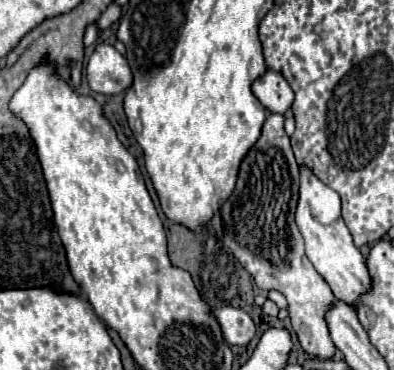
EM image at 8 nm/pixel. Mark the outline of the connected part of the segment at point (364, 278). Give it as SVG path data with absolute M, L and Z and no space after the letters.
M301 168L301 196L297 206L297 226L305 238L307 258L323 280L331 286L337 300L349 304L351 308L359 306L361 294L371 290L371 278L367 264L359 248L353 244L351 232L341 218L341 200L335 190L325 186L311 170Z

